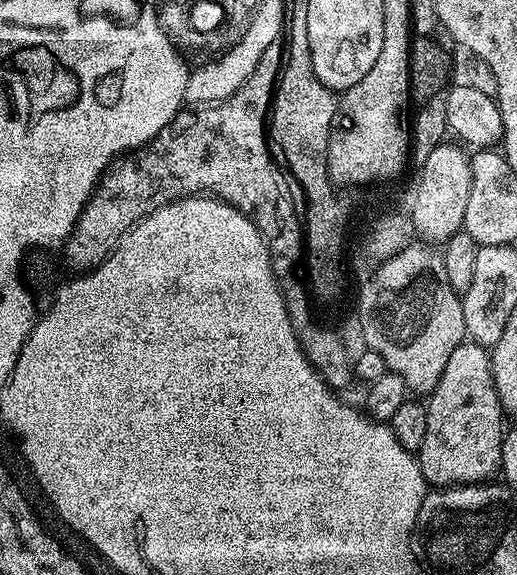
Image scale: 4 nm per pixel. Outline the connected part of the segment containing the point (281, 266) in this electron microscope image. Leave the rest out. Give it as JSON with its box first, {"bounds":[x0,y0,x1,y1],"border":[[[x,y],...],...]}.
{"bounds":[69,42,354,392],"border":[[[275,42],[266,48],[262,60],[258,60],[254,76],[250,76],[234,96],[207,107],[197,113],[200,114],[197,118],[177,116],[157,138],[135,151],[134,156],[128,156],[127,165],[108,179],[99,198],[88,208],[69,253],[79,261],[96,262],[116,240],[117,234],[144,211],[152,210],[173,195],[205,186],[215,197],[241,210],[260,229],[280,280],[280,289],[284,291],[292,327],[300,335],[304,355],[333,391],[344,392],[340,390],[354,382],[354,358],[351,353],[348,355],[347,344],[330,327],[316,322],[312,315],[313,300],[301,275],[300,278],[296,275],[296,265],[299,267],[302,262],[302,222],[291,202],[288,178],[282,172],[280,175],[269,147],[266,123],[260,118],[270,116],[262,114],[262,110],[270,110],[281,69],[282,46]]]}

